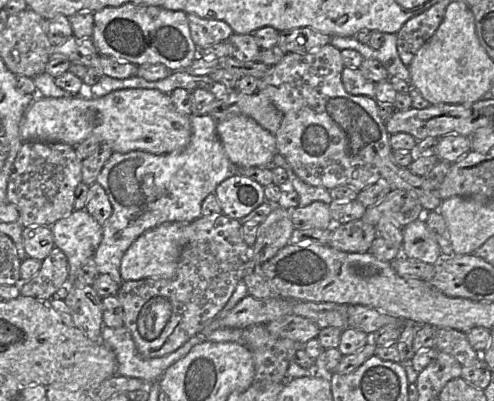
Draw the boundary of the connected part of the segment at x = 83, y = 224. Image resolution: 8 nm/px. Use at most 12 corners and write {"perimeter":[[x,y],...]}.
{"perimeter":[[74,210],[52,226],[66,256],[67,295],[85,262],[94,257],[103,225]]}

